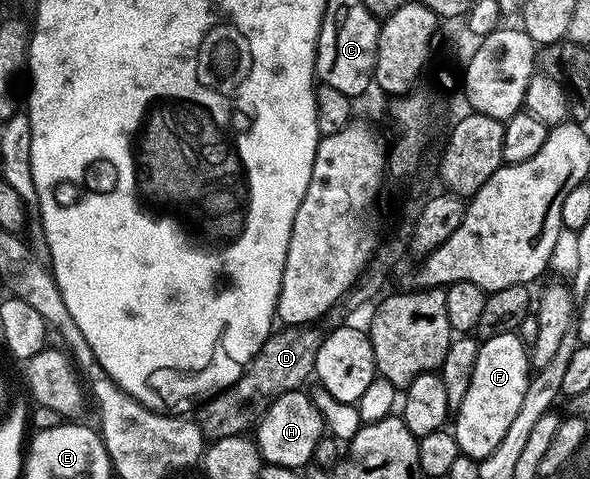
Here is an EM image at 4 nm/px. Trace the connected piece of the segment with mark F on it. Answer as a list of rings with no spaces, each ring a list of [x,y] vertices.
[[[508,333],[484,338],[478,344],[471,387],[467,387],[467,395],[451,425],[453,437],[466,457],[482,459],[491,455],[510,430],[515,415],[519,415],[531,378],[531,353],[519,338],[517,333]]]

